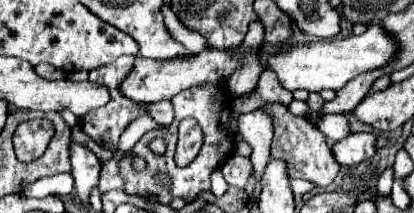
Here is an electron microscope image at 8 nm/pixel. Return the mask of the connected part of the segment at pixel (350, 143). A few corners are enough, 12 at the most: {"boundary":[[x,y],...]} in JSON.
{"boundary":[[350,134],[332,144],[340,166],[360,164],[376,152],[376,136]]}

